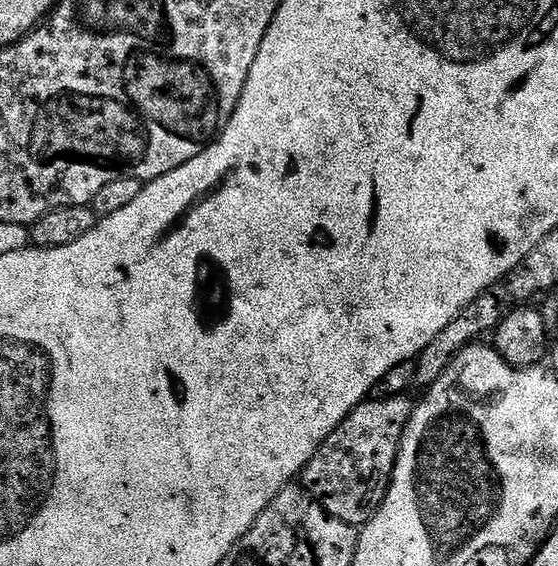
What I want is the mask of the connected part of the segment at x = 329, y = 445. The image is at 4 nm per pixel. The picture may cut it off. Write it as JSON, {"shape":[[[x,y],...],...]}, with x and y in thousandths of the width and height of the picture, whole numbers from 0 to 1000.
{"shape":[[[688,700],[683,710],[654,707],[636,717],[570,792],[541,839],[541,859],[593,915],[640,933],[661,922],[688,889],[717,779],[738,733],[740,705]]]}

